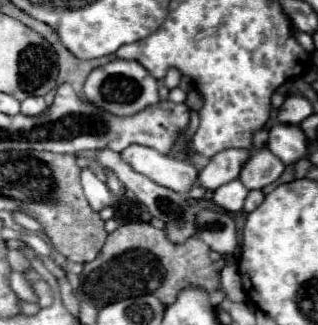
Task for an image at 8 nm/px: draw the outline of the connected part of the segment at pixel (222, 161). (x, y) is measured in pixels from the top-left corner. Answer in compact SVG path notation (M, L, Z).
M225 149L221 153L217 153L205 169L199 171L199 183L209 189L215 191L217 187L233 181L239 177L243 165L249 161L253 149Z

